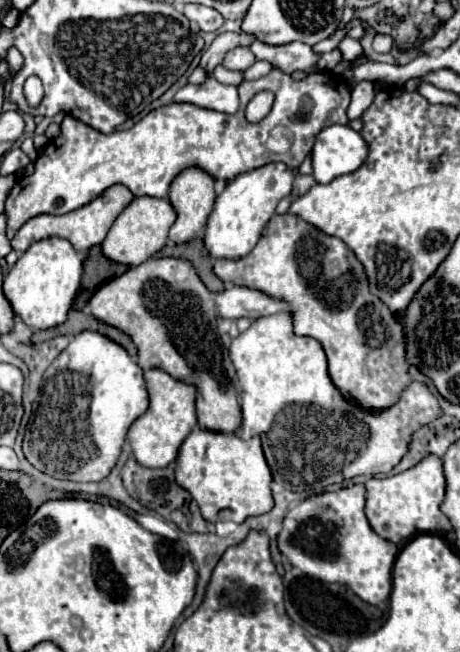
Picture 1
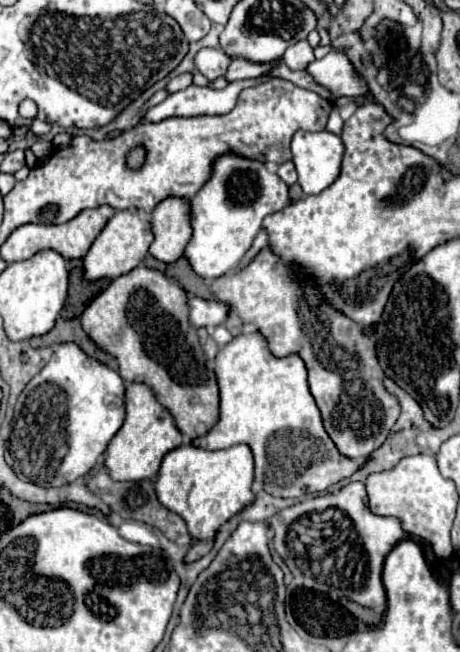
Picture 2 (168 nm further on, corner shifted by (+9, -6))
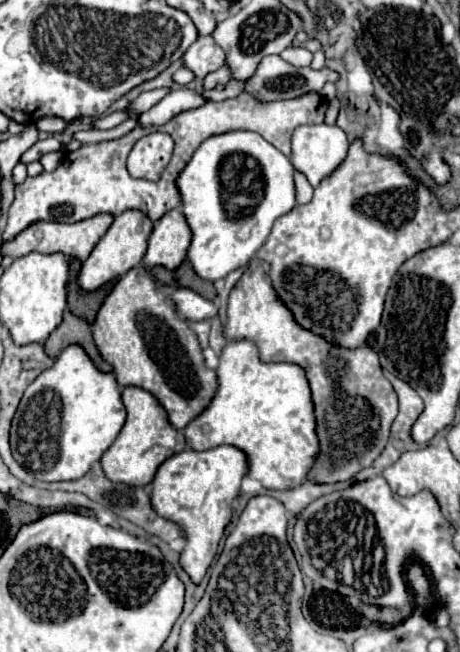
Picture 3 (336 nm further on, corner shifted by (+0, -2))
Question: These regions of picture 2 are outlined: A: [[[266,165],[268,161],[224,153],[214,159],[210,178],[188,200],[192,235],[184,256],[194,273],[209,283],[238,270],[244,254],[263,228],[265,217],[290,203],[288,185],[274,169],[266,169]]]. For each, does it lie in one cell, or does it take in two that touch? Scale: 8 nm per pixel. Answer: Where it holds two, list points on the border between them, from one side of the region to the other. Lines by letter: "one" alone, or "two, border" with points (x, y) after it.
A: one

